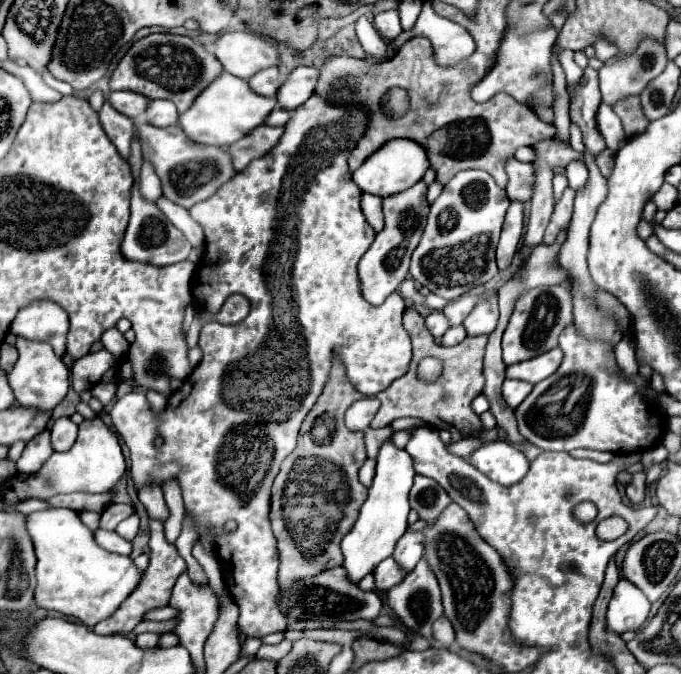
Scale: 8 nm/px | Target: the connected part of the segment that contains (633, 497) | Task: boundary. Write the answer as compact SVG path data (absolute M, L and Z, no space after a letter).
M633 473L631 483L627 485L627 497L631 503L641 503L645 499L645 473Z

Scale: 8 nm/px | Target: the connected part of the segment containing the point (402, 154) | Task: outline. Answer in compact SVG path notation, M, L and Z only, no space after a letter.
M399 139L399 141L389 141L387 145L383 145L383 149L375 151L353 173L353 181L359 185L359 189L363 193L367 191L367 193L373 193L379 197L389 197L389 195L397 195L397 193L413 187L417 181L421 181L427 167L429 167L429 161L427 161L427 153L423 153L423 147L415 145L415 141Z

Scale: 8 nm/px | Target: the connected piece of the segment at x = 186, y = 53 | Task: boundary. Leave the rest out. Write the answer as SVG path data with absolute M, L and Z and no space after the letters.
M155 33L131 45L131 49L125 53L115 73L111 75L109 85L111 91L127 89L141 93L149 99L169 99L177 105L179 113L183 113L193 105L195 97L221 73L223 73L223 65L201 43L193 41L191 37Z

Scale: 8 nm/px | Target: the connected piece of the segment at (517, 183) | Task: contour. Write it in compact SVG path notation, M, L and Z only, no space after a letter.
M517 159L507 163L507 175L509 175L509 185L507 185L507 195L511 201L527 203L531 201L533 187L535 187L535 167L531 163L521 163Z

